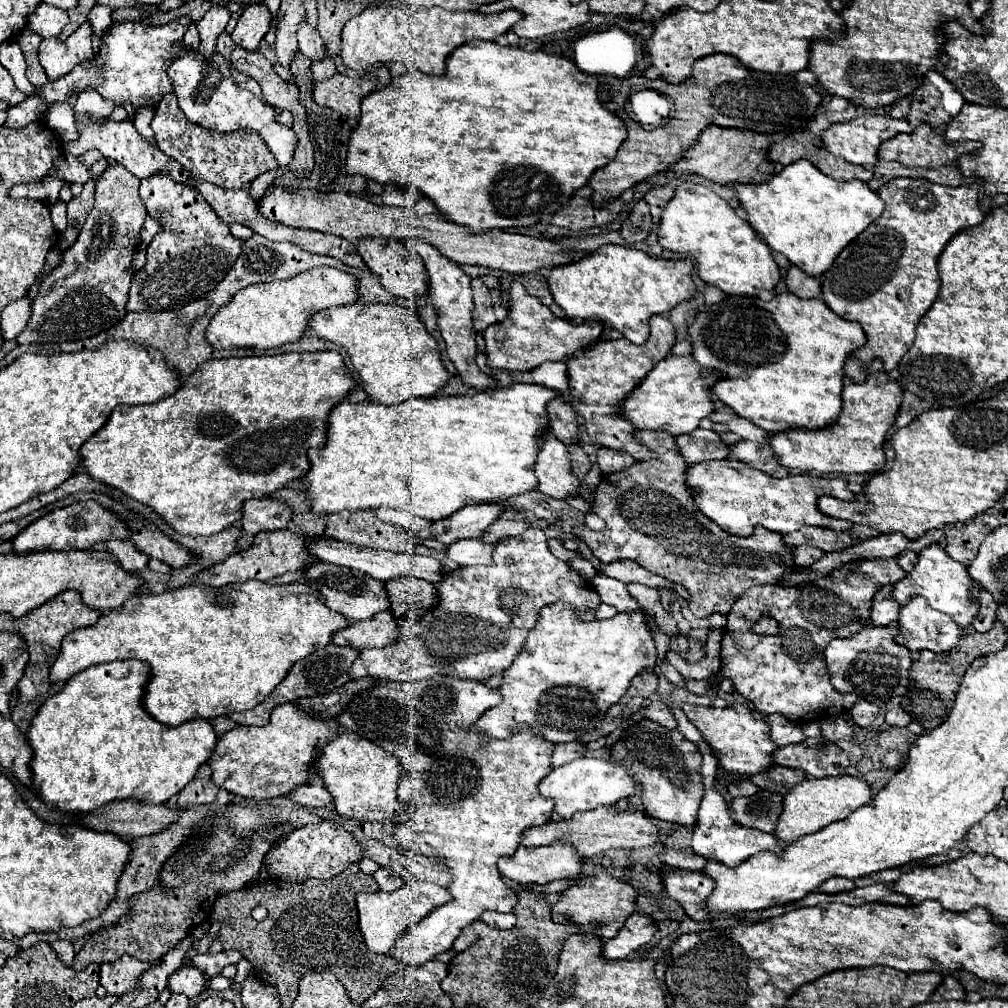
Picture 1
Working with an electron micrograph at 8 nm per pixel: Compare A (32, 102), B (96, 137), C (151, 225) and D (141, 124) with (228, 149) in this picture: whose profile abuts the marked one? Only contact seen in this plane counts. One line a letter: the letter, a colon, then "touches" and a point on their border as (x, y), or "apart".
A: touches (162, 98)
B: touches (176, 161)
C: apart
D: touches (151, 127)

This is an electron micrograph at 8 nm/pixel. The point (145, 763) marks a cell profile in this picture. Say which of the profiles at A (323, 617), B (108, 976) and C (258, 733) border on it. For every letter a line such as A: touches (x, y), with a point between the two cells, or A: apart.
A: touches (143, 690)
B: apart
C: touches (213, 749)

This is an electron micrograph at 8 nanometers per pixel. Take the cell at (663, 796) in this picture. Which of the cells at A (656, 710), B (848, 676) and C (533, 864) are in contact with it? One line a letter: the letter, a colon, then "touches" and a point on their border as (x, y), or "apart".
A: touches (660, 724)
B: apart
C: apart

